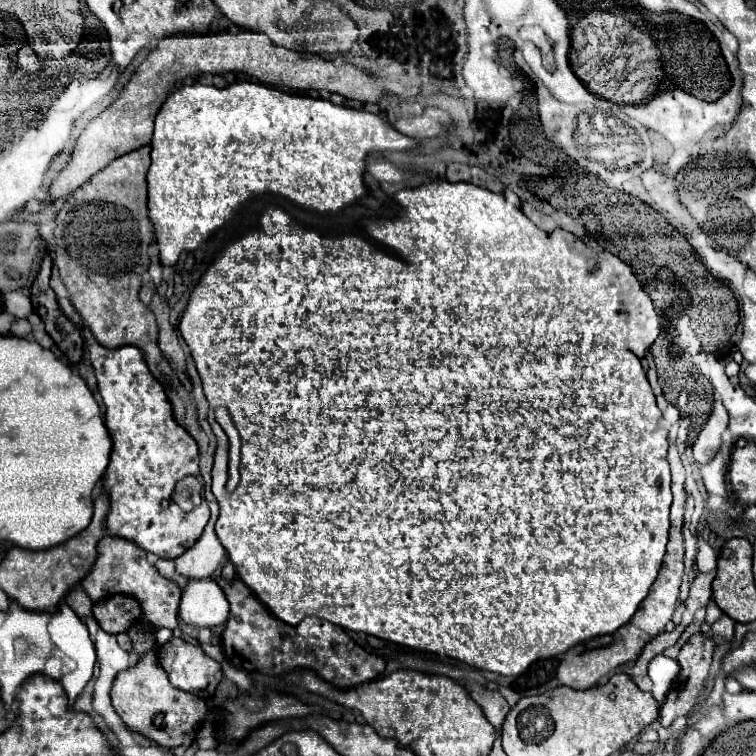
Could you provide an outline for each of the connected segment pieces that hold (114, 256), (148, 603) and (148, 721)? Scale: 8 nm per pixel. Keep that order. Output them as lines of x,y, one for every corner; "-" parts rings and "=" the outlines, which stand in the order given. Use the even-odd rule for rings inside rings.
150,144
124,154
110,162
104,170
94,174
86,184
82,184
82,208
64,204
58,212
58,226
54,230
54,238
58,244
56,250
56,264
60,270
60,276
70,292
70,302
82,316
82,322
92,330
96,340
106,346
106,348
120,348
124,344
132,344
142,348
144,356
148,358
148,368
150,372
158,378
160,384
164,384
166,394
174,406
174,418
188,430
188,434
198,442
200,450
208,448
208,438
204,430
198,424
196,416
196,404
190,398
190,392
180,384
178,374
174,372
172,364
166,360
166,356
160,352
156,354
156,360
152,358
154,350
154,314
152,310
140,302
138,290
142,284
142,274
144,266
150,266
150,256
148,248
154,242
154,230
152,230
152,220
148,218
148,190
146,190
146,172
150,168
=
104,536
98,544
98,560
92,568
90,576
84,578
82,588
92,600
100,600
104,594
100,590
100,582
108,582
108,590
132,594
134,598
140,598
140,604
144,606
144,620
152,624
154,628
176,628
176,612
180,604
180,588
160,576
156,568
146,560
146,552
142,552
134,542
116,538
116,536
=
146,654
144,658
140,658
140,662
124,672
120,672
116,676
116,682
112,686
112,706
114,710
118,712
118,716
122,718
122,722
132,730
132,732
138,732
146,738
150,738
152,742
156,742
158,746
164,746
168,750
174,750
178,746
190,746
194,740
196,740
196,732
200,728
200,724
206,720
208,712
210,712
210,706
206,700
202,698
196,698
194,694
184,694
184,690
176,690
170,682
168,682
168,676
164,674
164,668
160,668
160,664
156,662
156,654
-
156,716
164,716
166,724
164,726
154,726
154,718

